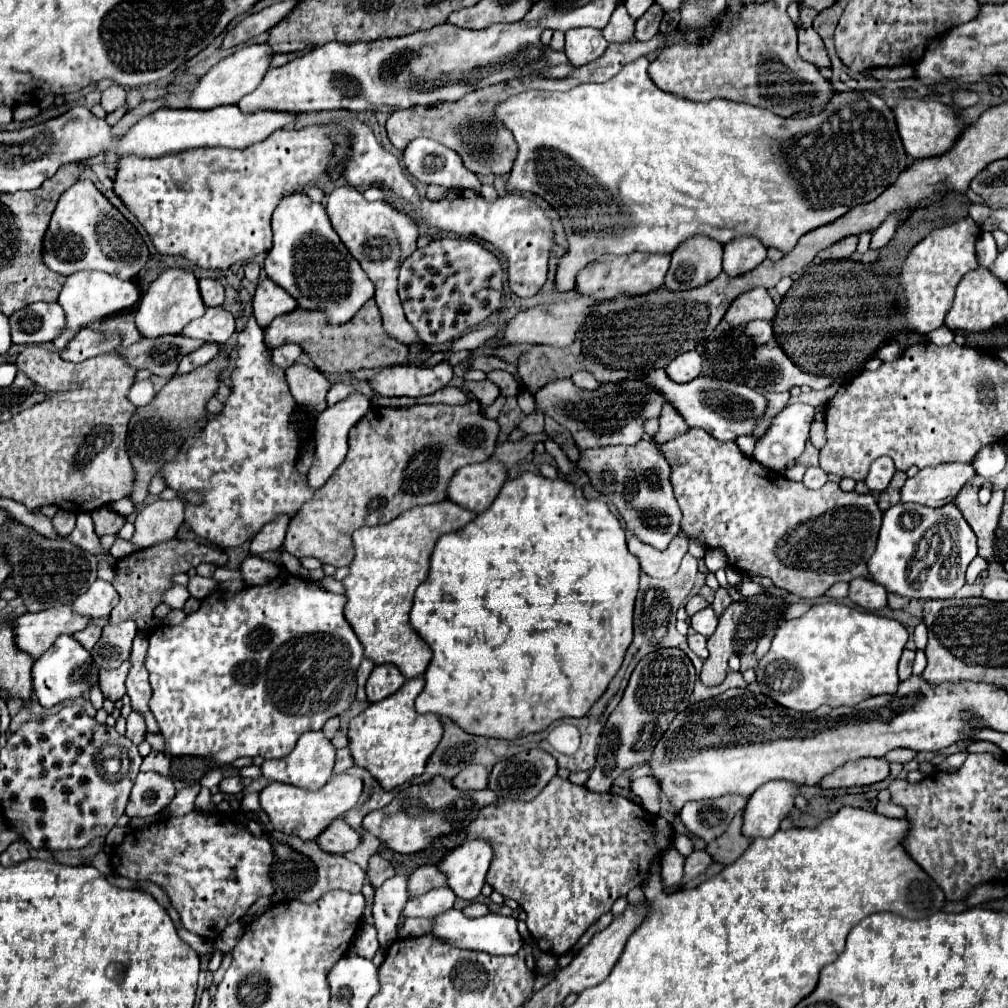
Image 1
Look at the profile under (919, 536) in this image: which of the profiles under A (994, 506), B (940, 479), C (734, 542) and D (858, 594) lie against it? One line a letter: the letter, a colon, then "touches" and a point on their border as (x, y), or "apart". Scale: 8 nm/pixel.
A: touches (969, 526)
B: touches (926, 504)
C: touches (875, 545)
D: touches (879, 584)

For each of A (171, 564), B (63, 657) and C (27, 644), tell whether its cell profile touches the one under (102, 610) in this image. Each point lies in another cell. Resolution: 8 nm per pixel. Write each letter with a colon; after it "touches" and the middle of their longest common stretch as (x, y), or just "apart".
A: touches (118, 598)
B: apart
C: touches (79, 613)

